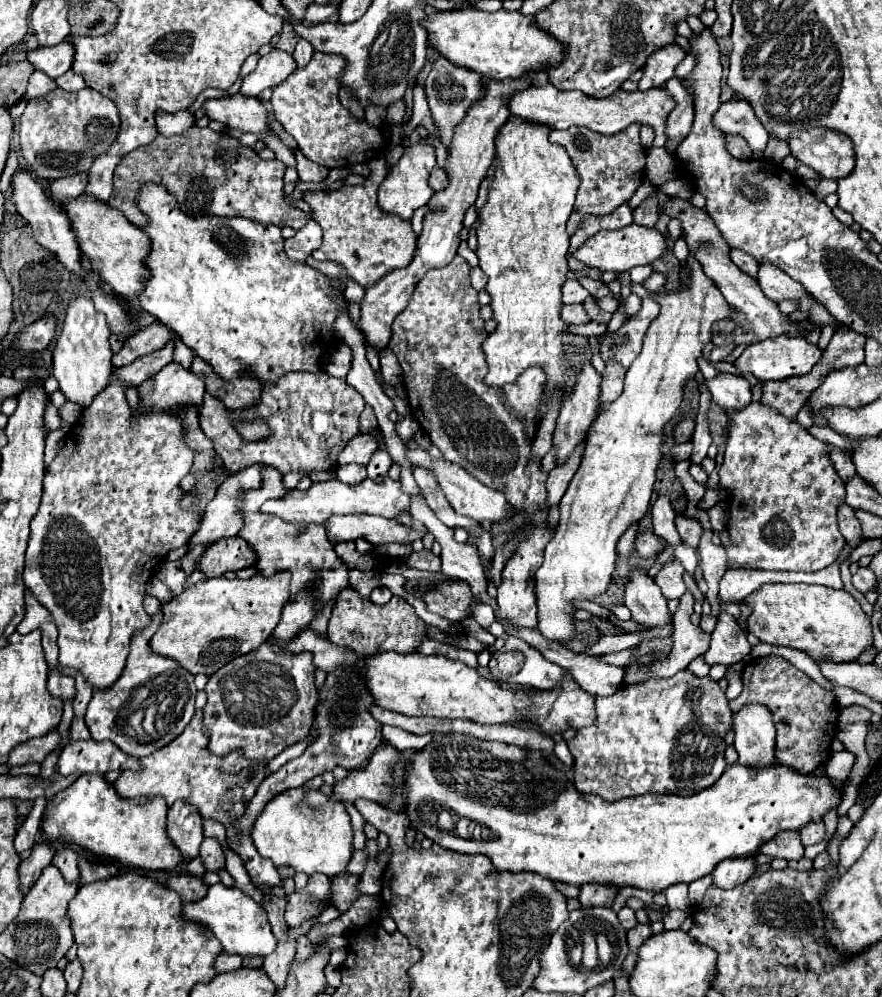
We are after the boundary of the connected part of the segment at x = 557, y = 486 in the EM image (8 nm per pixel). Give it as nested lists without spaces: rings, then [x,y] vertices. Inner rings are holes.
[[[582,445],[566,459],[564,465],[560,467],[554,467],[550,473],[548,473],[548,481],[546,481],[546,491],[548,491],[548,499],[546,499],[546,507],[554,507],[560,503],[562,495],[566,493],[568,489],[568,483],[572,479],[572,475],[576,473],[578,469],[578,461],[580,461],[580,455],[582,455]]]

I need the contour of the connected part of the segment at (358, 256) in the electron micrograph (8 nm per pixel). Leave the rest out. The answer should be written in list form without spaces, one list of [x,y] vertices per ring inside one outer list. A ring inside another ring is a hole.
[[[384,155],[372,159],[378,165],[372,165],[370,177],[362,185],[344,185],[336,191],[306,191],[304,201],[312,209],[314,221],[322,227],[324,239],[322,245],[312,253],[318,261],[334,261],[340,263],[350,279],[360,283],[362,287],[374,285],[386,273],[406,267],[416,249],[416,233],[410,223],[398,219],[396,215],[384,215],[376,203],[378,185],[384,181],[388,167]]]

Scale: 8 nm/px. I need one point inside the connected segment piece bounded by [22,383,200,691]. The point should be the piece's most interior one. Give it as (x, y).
(111, 507)

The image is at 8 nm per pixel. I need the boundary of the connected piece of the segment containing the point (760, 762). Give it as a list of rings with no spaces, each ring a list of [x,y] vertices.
[[[744,705],[734,713],[734,747],[742,765],[764,767],[774,761],[776,729],[770,717],[770,709],[764,705]]]

